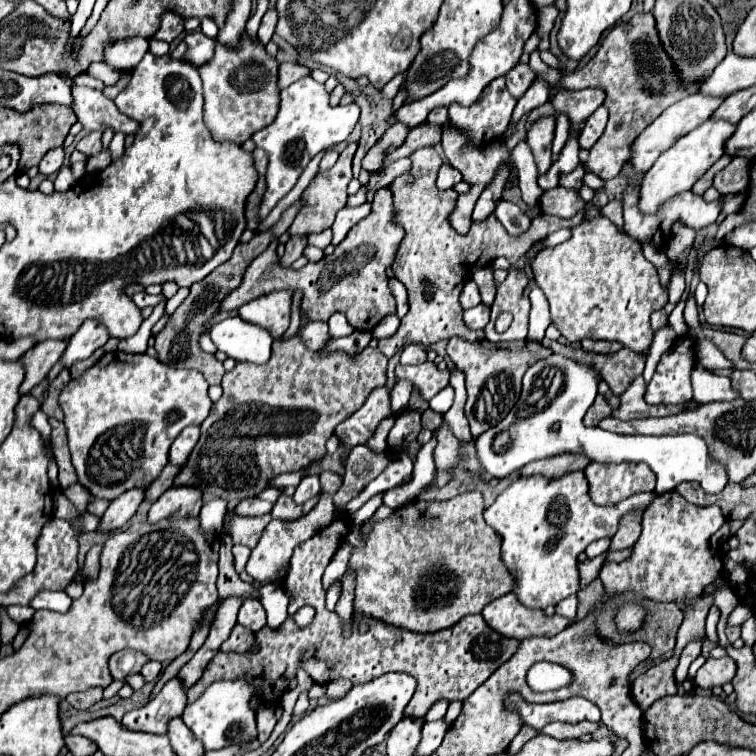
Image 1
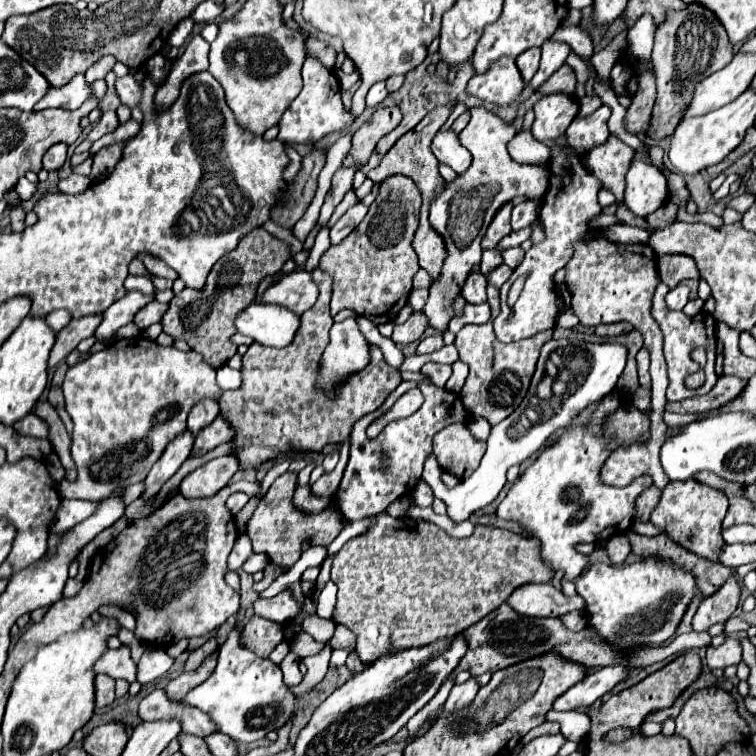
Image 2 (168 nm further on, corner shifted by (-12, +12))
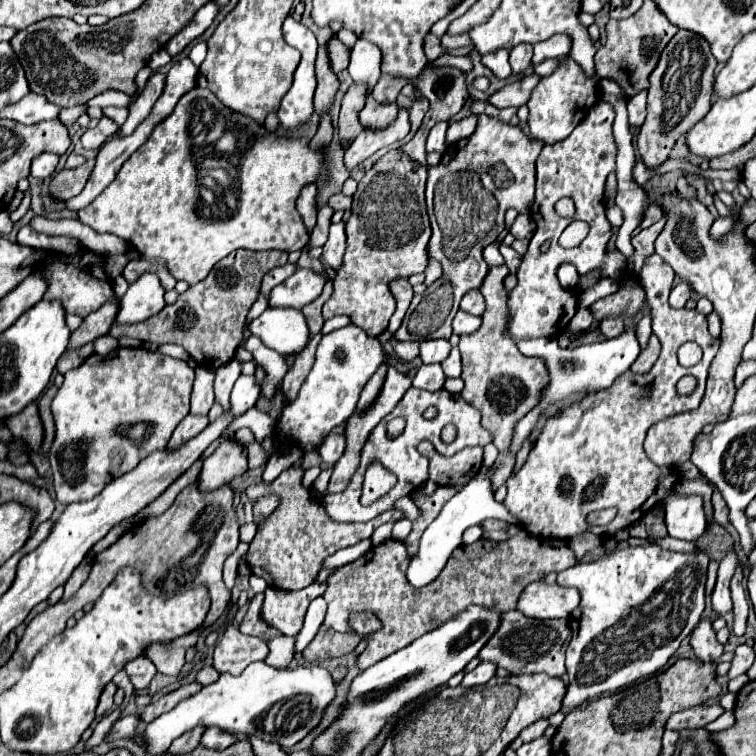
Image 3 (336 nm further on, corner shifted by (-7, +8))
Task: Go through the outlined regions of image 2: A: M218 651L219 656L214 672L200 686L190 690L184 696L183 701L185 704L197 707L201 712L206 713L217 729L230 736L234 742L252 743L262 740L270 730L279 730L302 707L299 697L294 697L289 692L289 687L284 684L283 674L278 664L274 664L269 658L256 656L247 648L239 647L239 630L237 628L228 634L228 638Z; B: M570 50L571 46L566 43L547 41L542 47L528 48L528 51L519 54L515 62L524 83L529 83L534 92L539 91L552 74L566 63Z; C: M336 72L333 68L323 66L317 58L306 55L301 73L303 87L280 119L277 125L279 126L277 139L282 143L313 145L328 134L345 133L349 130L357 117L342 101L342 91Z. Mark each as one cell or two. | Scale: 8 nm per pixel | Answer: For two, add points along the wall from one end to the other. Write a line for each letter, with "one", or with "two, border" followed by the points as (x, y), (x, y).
A: one
B: two, border (541, 47), (538, 68), (529, 80), (529, 83)
C: one

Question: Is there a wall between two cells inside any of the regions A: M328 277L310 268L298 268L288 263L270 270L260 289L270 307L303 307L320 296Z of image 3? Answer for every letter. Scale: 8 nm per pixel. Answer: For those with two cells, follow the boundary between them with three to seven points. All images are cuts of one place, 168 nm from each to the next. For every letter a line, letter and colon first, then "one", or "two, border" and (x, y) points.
A: two, border (297, 267), (270, 292), (268, 302)

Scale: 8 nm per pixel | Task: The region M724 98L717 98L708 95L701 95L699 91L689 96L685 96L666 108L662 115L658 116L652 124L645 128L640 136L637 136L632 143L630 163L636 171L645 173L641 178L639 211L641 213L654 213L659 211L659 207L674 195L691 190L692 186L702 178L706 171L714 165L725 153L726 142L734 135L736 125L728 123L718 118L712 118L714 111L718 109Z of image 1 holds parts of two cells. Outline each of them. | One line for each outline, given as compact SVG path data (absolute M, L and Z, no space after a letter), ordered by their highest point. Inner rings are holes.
M696 91L694 94L685 96L669 108L666 108L662 115L652 121L652 124L648 125L648 128L645 128L640 136L637 136L634 143L632 143L629 161L631 165L636 171L647 172L649 168L652 168L661 152L668 150L669 146L676 142L676 140L679 140L681 136L685 136L685 134L688 134L688 132L691 132L694 128L710 119L722 102L724 102L724 98L701 95L699 91Z
M711 117L685 136L681 136L669 146L668 150L661 152L639 183L641 185L639 211L649 214L659 211L659 207L674 195L691 190L698 179L702 178L706 171L724 155L726 142L735 131L736 125Z

